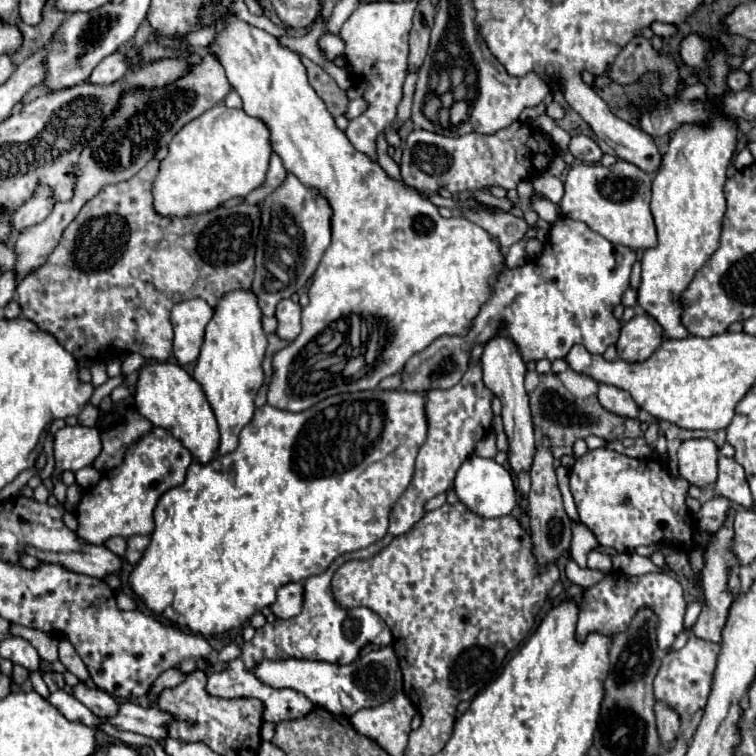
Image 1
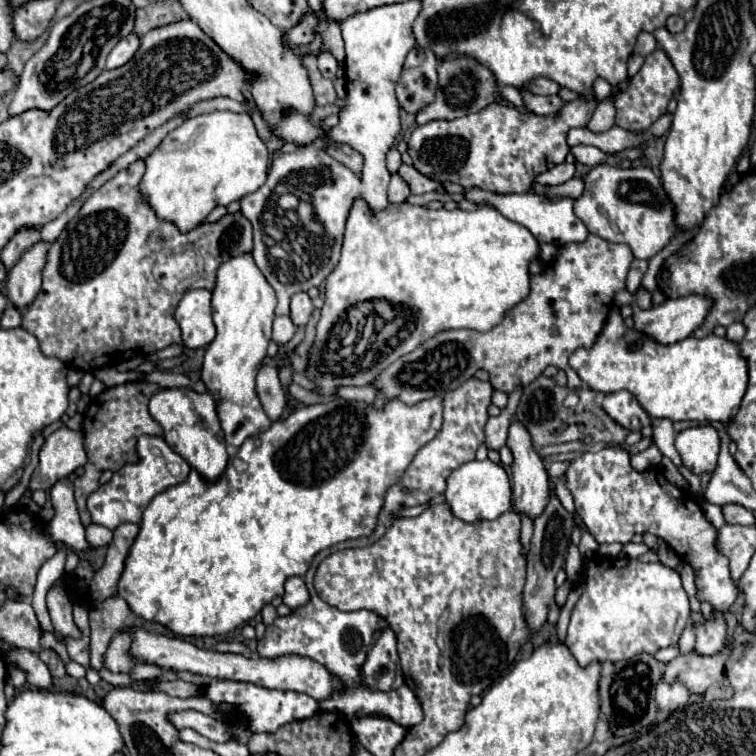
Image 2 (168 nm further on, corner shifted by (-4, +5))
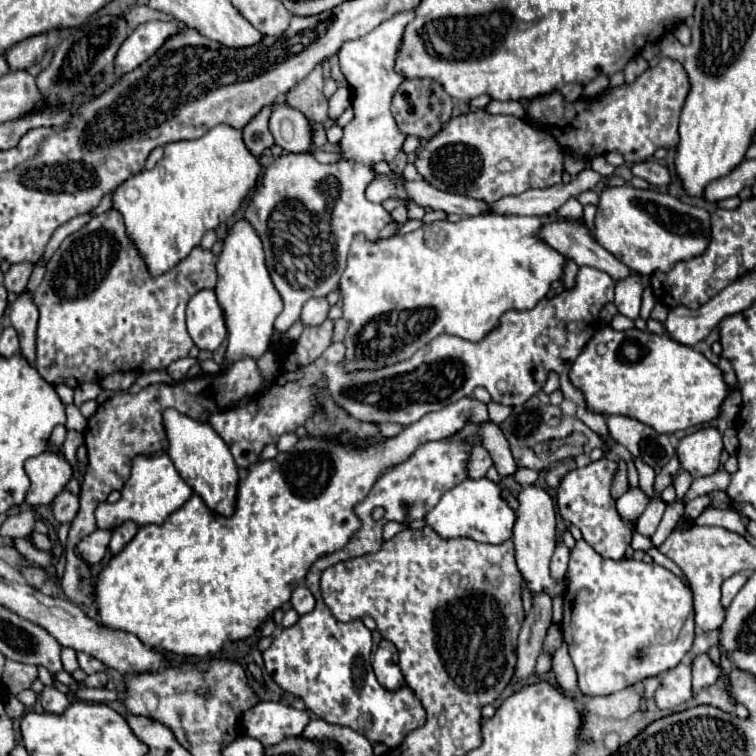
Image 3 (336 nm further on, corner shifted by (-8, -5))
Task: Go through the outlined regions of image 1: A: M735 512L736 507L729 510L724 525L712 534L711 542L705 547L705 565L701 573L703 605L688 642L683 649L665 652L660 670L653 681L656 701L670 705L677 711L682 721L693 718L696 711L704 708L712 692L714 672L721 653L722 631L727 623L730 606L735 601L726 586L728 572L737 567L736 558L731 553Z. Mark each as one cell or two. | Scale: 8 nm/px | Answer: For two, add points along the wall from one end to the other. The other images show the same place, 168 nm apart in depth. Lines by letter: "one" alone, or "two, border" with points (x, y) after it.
A: two, border (692, 633), (704, 640), (719, 644)

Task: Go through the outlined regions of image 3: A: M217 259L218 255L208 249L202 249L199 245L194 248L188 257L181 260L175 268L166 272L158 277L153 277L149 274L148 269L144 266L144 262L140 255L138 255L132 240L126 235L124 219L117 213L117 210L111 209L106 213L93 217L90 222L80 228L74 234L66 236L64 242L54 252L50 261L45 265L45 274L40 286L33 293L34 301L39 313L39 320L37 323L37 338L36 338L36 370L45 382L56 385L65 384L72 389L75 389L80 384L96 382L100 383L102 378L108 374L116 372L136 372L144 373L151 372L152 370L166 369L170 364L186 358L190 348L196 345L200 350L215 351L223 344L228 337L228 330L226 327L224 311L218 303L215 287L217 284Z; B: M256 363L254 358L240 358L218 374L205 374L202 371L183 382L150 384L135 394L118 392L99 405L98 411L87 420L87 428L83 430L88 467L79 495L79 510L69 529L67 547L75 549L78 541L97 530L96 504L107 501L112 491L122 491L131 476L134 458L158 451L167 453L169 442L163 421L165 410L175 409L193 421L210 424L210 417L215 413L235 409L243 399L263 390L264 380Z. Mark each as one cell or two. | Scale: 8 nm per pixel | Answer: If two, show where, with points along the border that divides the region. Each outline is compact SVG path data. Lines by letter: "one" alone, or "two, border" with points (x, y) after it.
A: two, border (214, 289), (200, 289), (187, 301), (185, 324), (189, 336), (195, 344)
B: one

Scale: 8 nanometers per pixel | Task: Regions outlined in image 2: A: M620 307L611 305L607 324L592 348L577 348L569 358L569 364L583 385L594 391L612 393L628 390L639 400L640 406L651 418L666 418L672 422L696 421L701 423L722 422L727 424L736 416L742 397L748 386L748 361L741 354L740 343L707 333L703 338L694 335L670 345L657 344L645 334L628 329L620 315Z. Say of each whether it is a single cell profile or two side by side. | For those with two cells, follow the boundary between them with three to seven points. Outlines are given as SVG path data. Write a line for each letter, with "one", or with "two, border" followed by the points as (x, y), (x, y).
A: one

